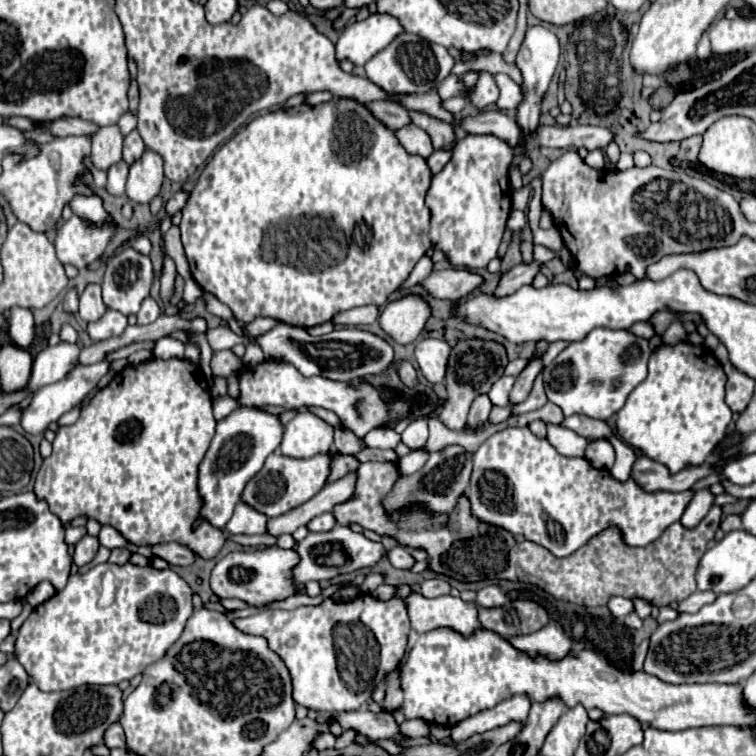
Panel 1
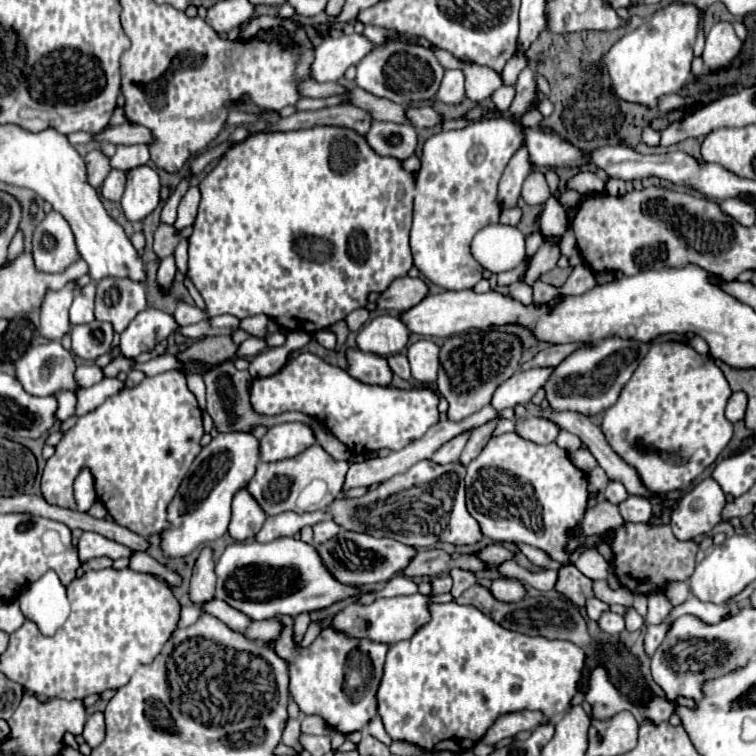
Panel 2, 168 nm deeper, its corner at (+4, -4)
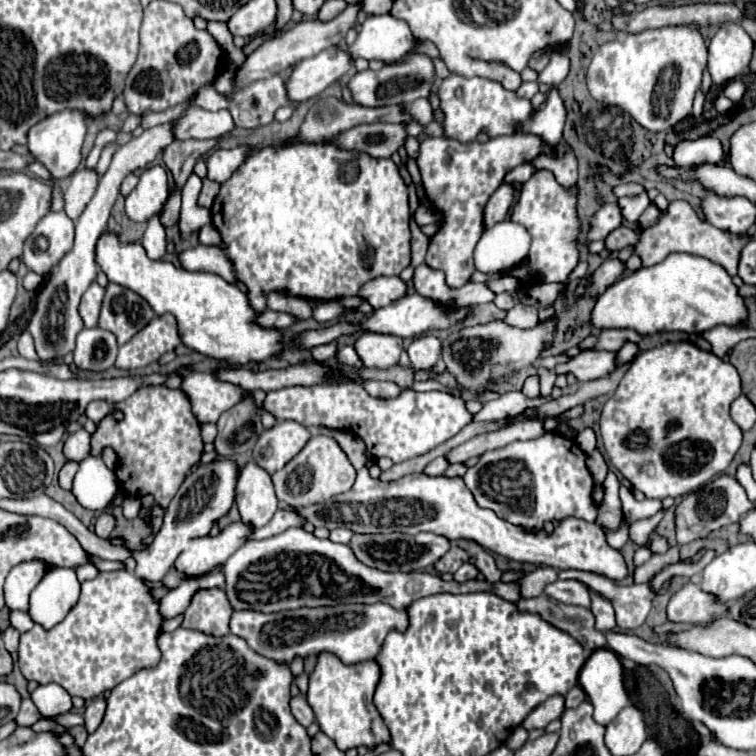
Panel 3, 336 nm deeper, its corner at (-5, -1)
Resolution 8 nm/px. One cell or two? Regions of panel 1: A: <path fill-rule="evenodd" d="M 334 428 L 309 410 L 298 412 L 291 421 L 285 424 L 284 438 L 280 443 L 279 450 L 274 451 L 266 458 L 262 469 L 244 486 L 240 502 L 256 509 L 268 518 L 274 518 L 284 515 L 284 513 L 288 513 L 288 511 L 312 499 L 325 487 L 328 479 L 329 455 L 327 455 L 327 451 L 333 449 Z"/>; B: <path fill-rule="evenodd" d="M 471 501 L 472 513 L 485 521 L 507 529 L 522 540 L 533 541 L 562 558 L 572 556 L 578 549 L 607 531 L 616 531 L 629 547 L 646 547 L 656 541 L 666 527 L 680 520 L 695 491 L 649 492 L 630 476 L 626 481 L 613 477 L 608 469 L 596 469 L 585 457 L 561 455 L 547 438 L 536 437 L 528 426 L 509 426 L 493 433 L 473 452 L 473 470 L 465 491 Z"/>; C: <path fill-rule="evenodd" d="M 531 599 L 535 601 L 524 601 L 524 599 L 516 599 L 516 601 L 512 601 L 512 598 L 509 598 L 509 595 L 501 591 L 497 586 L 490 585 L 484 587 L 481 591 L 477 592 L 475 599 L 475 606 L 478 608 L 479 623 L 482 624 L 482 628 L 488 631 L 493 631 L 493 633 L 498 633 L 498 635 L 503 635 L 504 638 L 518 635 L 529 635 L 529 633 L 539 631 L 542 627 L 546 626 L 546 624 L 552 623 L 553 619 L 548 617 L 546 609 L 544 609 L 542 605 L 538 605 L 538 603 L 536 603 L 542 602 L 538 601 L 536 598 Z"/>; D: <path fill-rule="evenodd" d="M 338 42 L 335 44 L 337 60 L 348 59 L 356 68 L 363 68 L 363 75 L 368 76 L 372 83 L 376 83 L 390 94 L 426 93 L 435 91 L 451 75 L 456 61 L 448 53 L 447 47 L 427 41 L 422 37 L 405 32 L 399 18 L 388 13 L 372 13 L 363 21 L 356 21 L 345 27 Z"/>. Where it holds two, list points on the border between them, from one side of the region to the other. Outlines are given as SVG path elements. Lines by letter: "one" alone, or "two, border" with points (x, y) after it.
A: two, border (278, 451), (287, 456), (298, 458), (307, 458), (315, 454), (326, 453)
B: one
C: two, border (508, 597), (499, 606), (478, 608)
D: two, border (405, 32), (396, 36), (363, 68)

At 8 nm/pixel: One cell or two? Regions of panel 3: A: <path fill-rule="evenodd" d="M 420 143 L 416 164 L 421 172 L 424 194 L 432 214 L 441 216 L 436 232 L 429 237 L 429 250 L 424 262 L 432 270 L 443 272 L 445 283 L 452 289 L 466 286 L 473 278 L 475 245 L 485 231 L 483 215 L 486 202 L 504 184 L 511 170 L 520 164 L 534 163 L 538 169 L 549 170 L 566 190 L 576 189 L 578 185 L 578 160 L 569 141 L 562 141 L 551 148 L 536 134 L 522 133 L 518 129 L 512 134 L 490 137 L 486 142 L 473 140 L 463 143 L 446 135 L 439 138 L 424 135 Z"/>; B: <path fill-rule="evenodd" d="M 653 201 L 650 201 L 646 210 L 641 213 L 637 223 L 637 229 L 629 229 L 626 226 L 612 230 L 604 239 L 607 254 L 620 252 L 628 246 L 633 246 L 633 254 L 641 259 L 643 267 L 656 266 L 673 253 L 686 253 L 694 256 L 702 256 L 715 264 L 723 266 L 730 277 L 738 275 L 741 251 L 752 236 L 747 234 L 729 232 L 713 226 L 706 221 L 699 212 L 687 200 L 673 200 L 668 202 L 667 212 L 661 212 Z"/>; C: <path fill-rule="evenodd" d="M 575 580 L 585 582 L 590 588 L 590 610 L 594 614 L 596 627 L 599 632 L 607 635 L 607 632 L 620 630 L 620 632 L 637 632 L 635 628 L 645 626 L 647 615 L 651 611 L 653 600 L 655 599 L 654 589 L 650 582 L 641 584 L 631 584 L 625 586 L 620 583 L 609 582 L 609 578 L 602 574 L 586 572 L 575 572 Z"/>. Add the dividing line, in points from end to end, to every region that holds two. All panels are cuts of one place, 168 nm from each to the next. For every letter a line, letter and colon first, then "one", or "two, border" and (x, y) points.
A: two, border (572, 151), (568, 151), (560, 157), (542, 154), (534, 162)
B: one
C: two, border (590, 591), (593, 590), (601, 594), (609, 601), (615, 614), (618, 629)

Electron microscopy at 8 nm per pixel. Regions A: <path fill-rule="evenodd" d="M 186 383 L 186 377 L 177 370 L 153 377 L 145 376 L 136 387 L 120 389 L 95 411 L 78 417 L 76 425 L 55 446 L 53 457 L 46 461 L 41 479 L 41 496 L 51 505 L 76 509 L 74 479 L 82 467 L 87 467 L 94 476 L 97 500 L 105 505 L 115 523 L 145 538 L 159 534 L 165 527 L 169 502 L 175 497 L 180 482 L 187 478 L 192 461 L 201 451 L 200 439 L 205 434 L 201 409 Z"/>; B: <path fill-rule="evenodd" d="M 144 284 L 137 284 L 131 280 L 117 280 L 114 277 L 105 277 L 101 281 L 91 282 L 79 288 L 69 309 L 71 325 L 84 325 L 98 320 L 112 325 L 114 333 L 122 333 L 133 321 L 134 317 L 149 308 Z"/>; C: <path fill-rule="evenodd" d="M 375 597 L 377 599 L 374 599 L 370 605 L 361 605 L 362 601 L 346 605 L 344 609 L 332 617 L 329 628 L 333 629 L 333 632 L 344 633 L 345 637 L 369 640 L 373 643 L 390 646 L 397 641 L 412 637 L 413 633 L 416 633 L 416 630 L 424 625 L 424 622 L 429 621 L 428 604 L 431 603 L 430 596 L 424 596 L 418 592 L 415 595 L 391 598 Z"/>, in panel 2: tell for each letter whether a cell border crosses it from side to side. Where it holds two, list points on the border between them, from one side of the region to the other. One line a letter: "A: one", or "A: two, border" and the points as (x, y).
A: one
B: two, border (96, 283), (94, 296), (95, 319)
C: one

